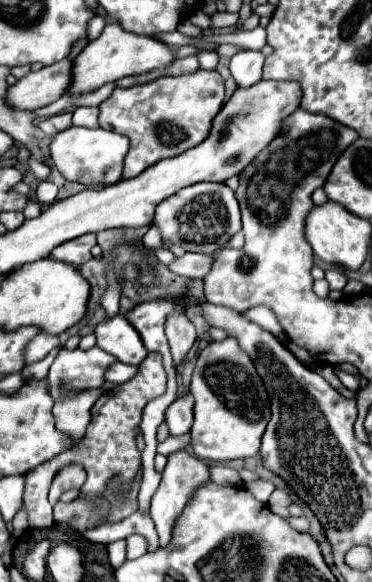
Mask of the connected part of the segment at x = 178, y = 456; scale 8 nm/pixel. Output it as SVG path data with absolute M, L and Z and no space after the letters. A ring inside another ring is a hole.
M177 450L177 452L171 452L167 456L167 466L163 470L163 478L161 478L161 484L151 500L151 516L155 520L155 528L159 532L159 542L161 546L167 546L169 540L171 540L171 530L173 530L173 524L175 524L175 518L179 516L179 512L185 508L187 500L191 498L191 492L199 486L199 484L205 484L209 482L209 472L207 472L207 464L201 462L199 458L195 458L193 454L189 454L187 450Z

